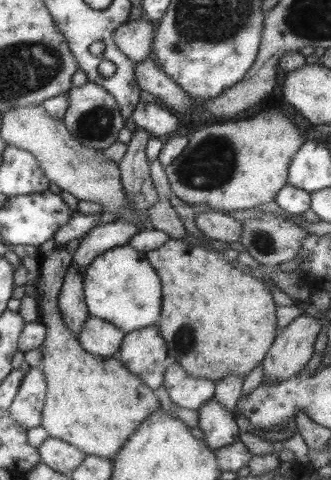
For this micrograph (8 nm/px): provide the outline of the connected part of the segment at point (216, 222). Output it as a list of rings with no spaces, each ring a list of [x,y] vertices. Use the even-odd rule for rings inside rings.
[[[210,210],[207,212],[197,212],[195,216],[197,227],[217,241],[237,245],[241,237],[241,221],[227,213]]]

